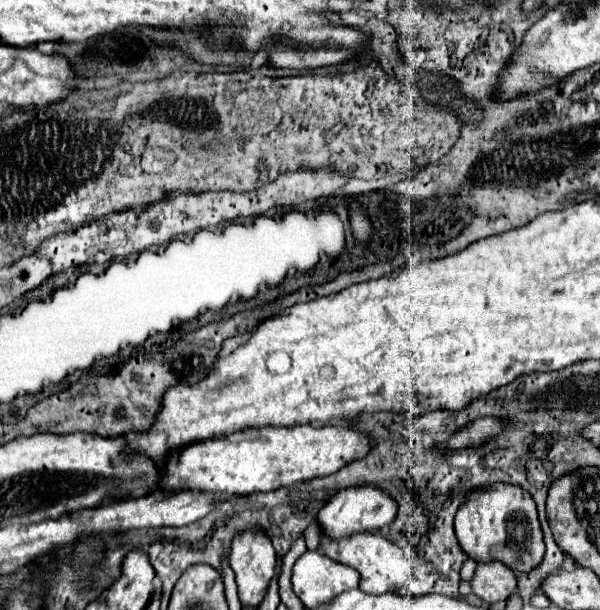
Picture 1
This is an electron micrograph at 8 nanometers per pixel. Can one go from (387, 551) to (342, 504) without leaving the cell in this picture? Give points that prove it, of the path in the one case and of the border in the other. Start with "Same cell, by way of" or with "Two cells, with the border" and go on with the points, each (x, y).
Two cells, with the border (370, 532), (382, 531)

